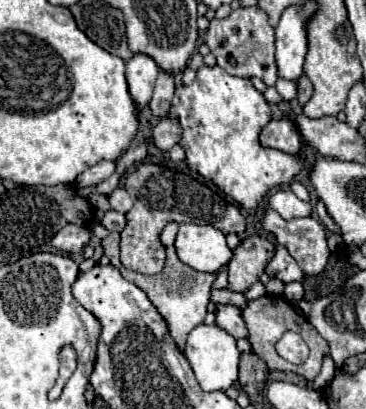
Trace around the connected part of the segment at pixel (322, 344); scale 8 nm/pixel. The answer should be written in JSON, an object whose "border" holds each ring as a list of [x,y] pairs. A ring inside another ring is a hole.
{"border":[[[268,296],[258,298],[258,300],[252,300],[252,302],[248,302],[248,306],[242,310],[242,316],[244,316],[244,322],[246,322],[248,330],[250,330],[248,340],[250,340],[250,344],[252,344],[252,350],[254,350],[254,354],[258,354],[258,356],[266,362],[268,370],[290,370],[290,372],[296,372],[296,374],[304,376],[308,382],[312,382],[312,380],[318,376],[318,372],[320,372],[320,368],[322,368],[322,358],[328,356],[328,352],[330,352],[330,350],[328,350],[328,344],[326,344],[326,340],[322,340],[322,336],[318,336],[318,330],[316,330],[304,316],[298,316],[296,308],[290,306],[282,296],[276,296],[276,298],[272,298],[272,300],[270,300]],[[284,332],[296,332],[296,334],[300,334],[302,340],[308,344],[310,356],[308,356],[308,360],[306,360],[304,364],[294,366],[294,364],[286,362],[284,358],[280,358],[280,356],[276,354],[276,348],[274,348],[274,346],[276,346],[276,342],[282,338]]]}

